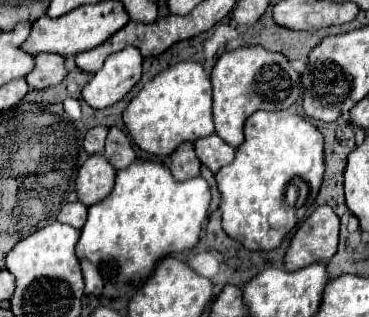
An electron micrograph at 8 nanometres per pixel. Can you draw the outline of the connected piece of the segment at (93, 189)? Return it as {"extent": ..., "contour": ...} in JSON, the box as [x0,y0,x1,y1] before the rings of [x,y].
{"extent":[76,154,116,206],"contour":[[[92,154],[76,176],[76,194],[84,206],[104,200],[114,188],[116,170],[102,154]]]}

